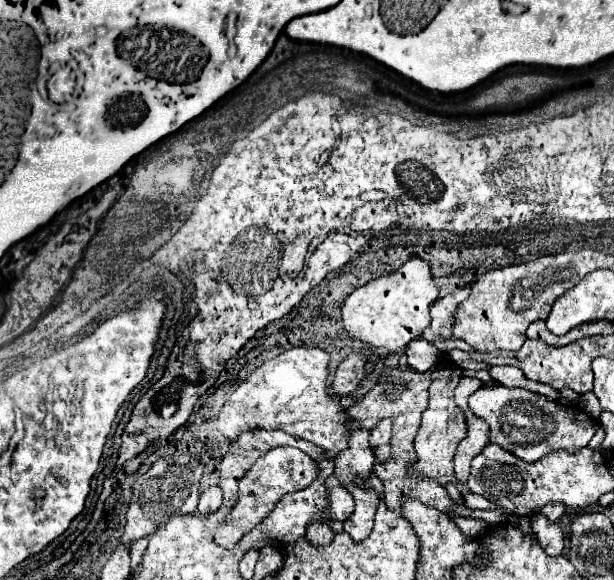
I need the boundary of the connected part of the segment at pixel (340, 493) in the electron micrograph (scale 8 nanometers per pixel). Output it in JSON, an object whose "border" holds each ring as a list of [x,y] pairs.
{"border":[[[328,478],[326,488],[330,492],[330,518],[346,520],[354,510],[354,500],[348,490],[338,482],[338,478]]]}

